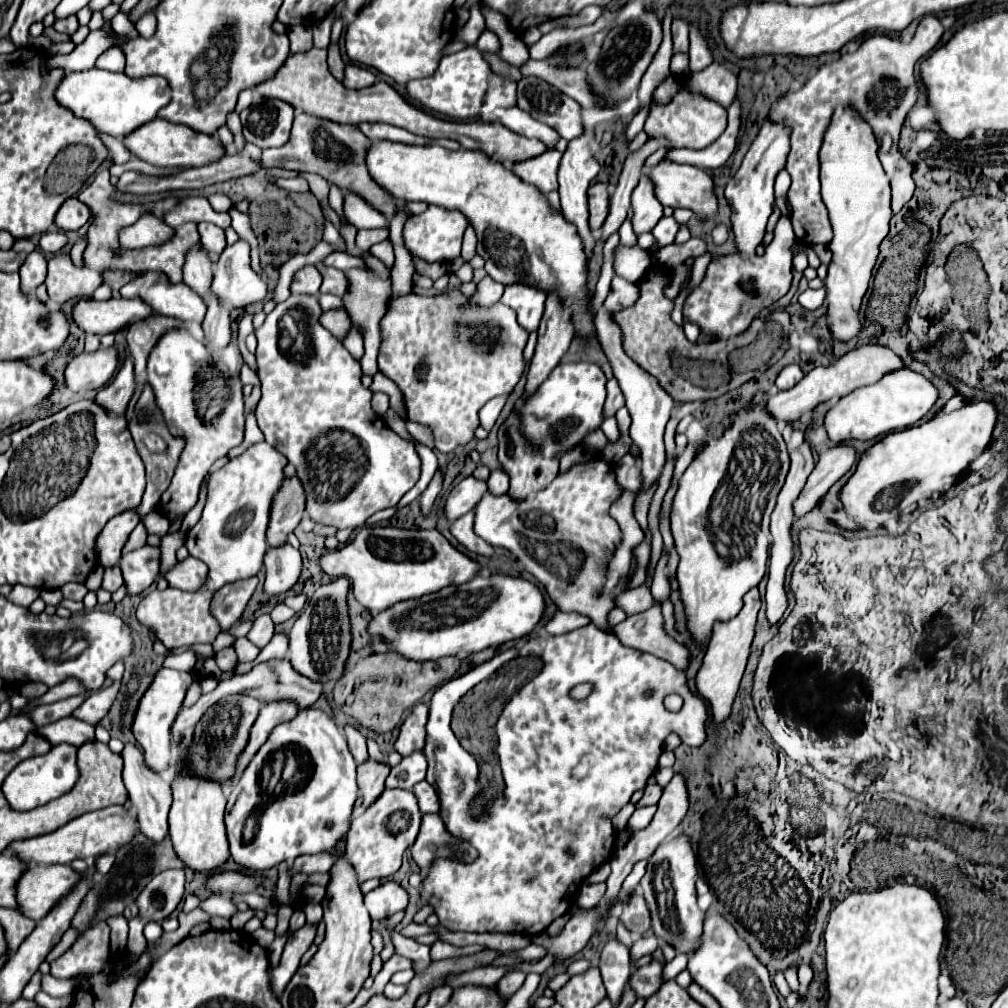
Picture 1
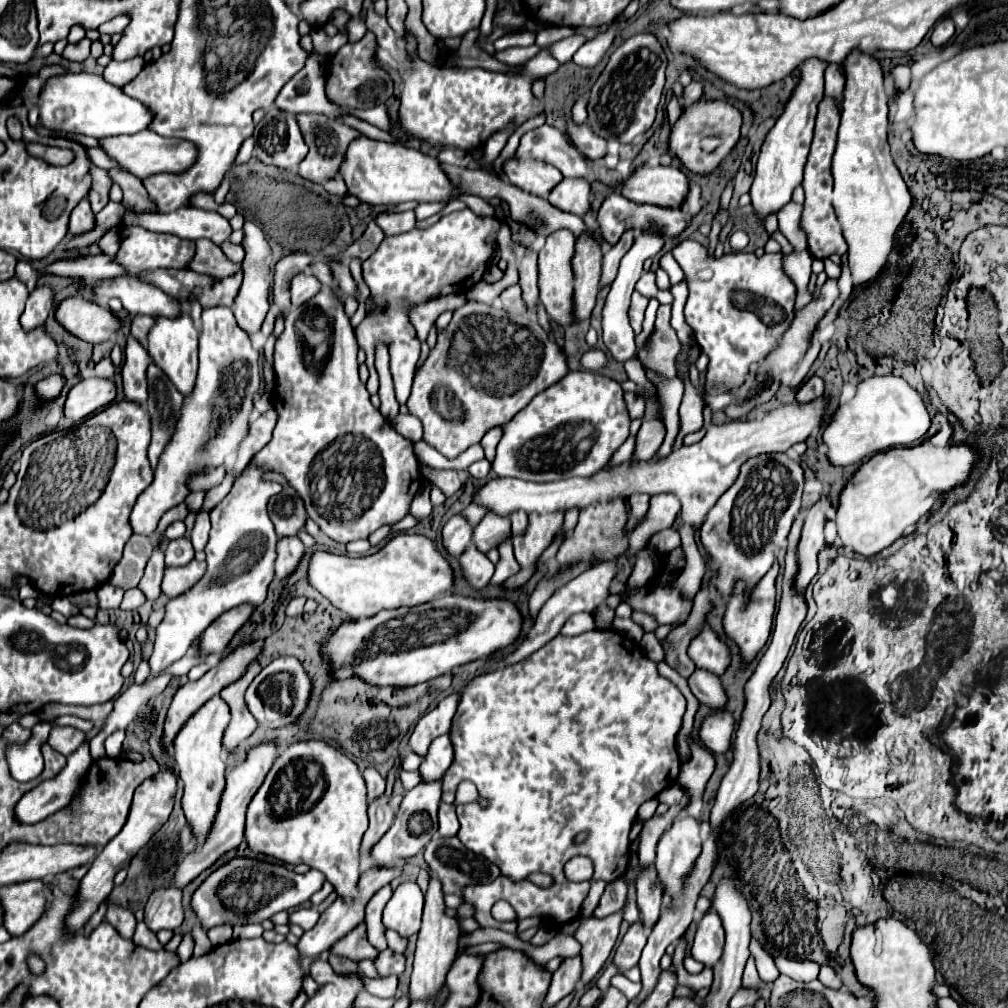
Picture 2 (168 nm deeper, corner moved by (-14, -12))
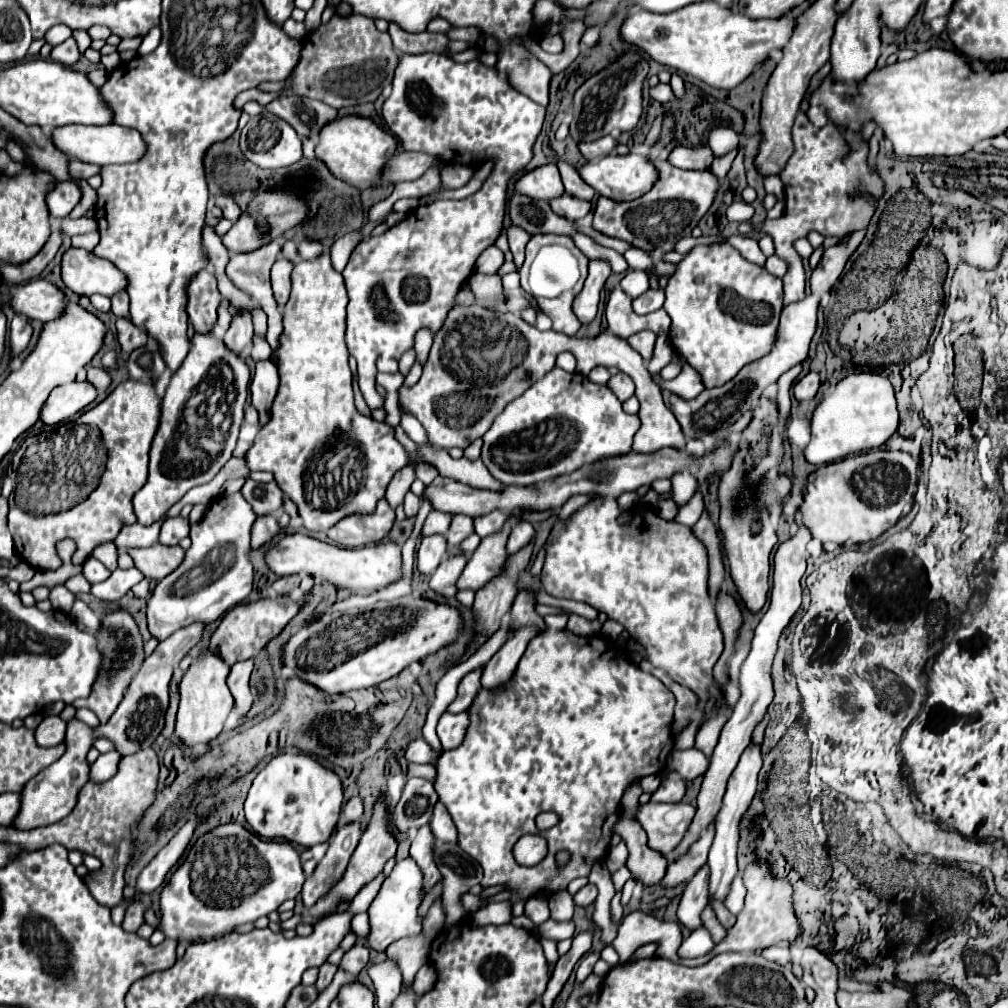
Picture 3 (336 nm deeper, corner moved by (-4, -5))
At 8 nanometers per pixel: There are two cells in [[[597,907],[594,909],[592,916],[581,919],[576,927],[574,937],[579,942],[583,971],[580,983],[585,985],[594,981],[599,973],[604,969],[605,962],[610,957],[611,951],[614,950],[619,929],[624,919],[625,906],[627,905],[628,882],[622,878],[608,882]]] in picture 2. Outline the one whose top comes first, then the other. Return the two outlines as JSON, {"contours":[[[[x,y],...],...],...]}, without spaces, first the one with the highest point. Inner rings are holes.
{"contours":[[[[622,878],[608,882],[592,916],[603,919],[627,905],[628,882]]],[[[619,909],[603,919],[589,916],[581,919],[574,937],[579,942],[583,971],[580,983],[594,981],[604,969],[605,962],[614,950],[625,909]]]]}

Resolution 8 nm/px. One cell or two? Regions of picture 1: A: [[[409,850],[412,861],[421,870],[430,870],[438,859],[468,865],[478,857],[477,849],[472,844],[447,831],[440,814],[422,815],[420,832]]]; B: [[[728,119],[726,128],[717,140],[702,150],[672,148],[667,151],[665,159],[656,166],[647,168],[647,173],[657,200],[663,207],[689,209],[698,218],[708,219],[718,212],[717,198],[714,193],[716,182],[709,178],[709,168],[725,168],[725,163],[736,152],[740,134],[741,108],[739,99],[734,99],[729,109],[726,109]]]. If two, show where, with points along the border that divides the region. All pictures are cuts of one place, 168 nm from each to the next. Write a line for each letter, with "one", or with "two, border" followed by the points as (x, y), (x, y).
A: one
B: two, border (665, 159), (671, 159), (679, 163), (689, 163), (701, 167), (708, 172)

